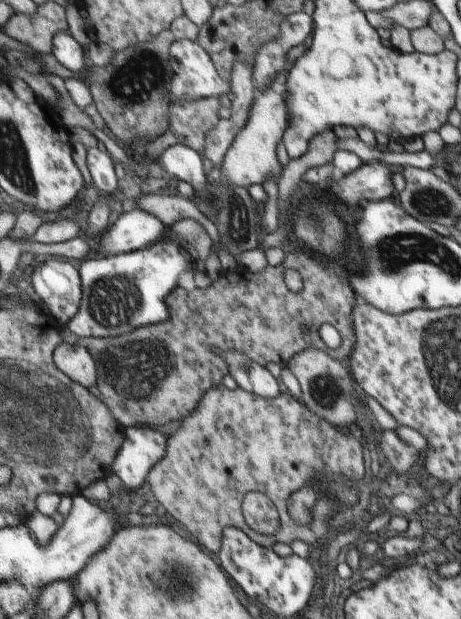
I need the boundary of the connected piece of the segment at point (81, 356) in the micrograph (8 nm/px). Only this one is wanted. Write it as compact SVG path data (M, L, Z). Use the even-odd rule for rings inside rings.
M65 343L55 350L52 359L57 370L68 375L73 382L81 383L87 390L97 389L99 367L86 347Z

